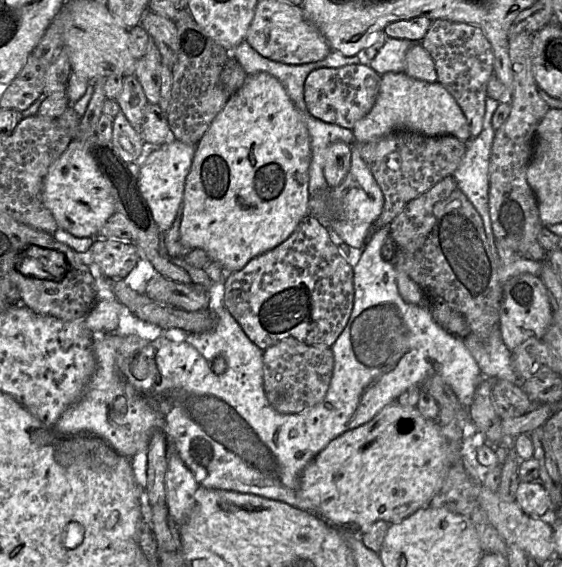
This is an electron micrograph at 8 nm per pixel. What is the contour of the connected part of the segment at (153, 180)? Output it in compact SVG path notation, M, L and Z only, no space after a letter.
M172 139L153 151L140 166L138 185L161 232L173 225L183 201L185 182L190 172L196 146Z

